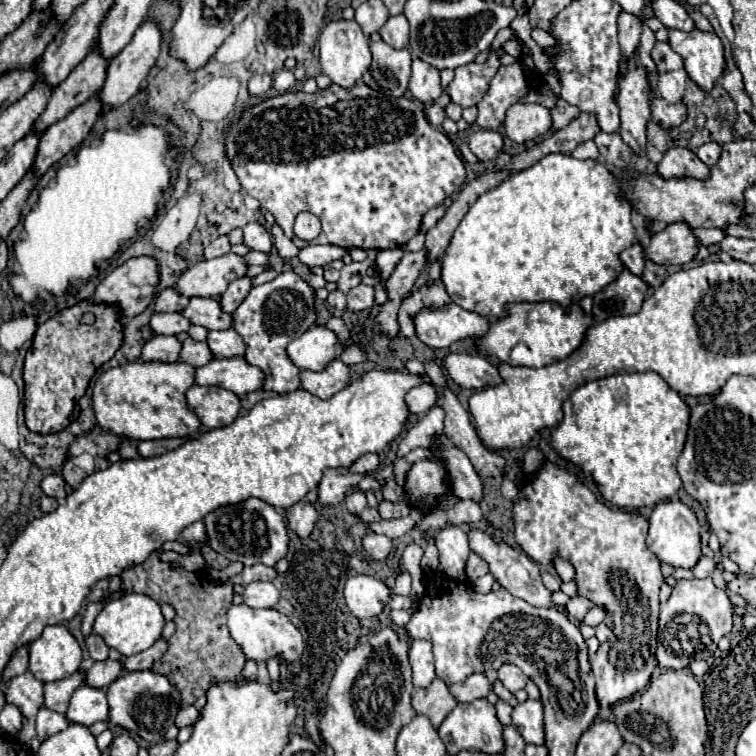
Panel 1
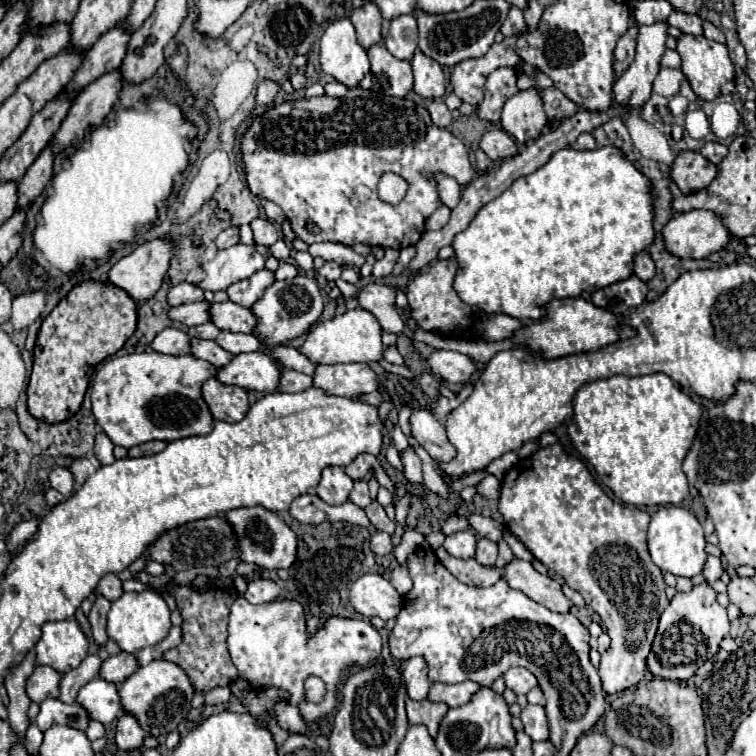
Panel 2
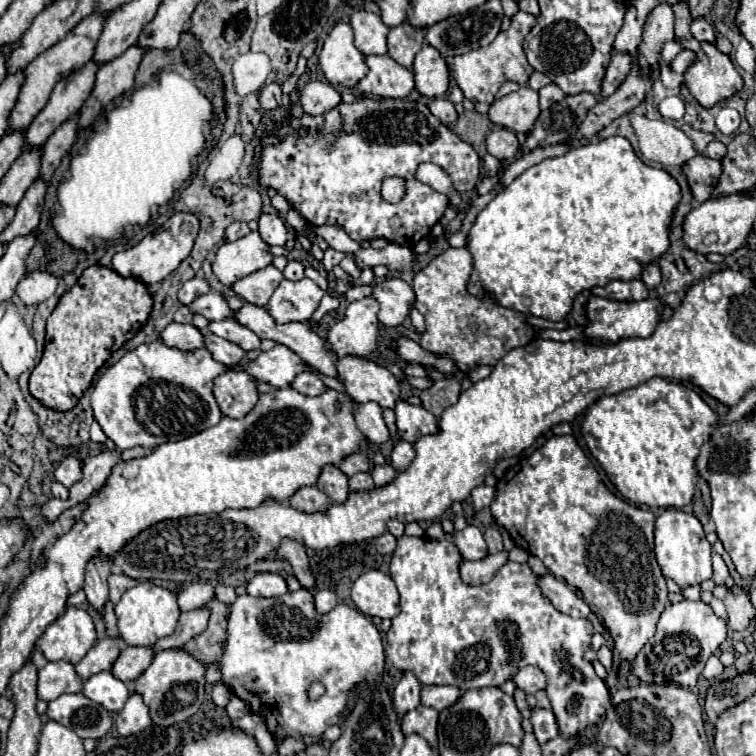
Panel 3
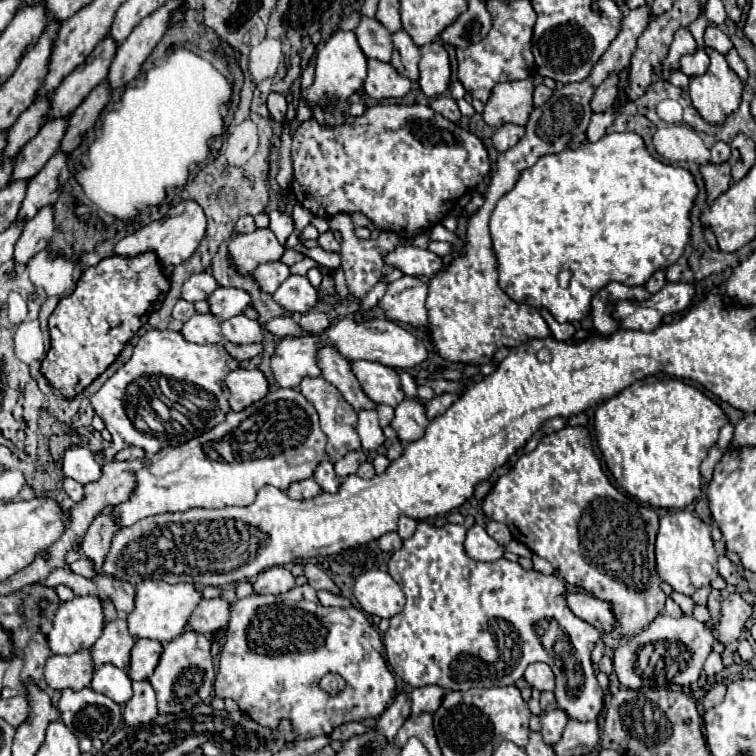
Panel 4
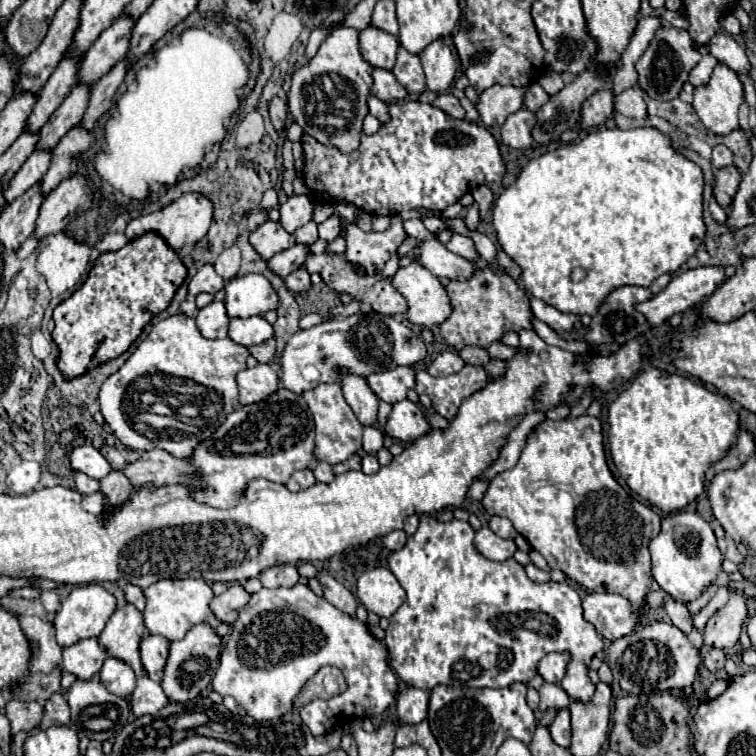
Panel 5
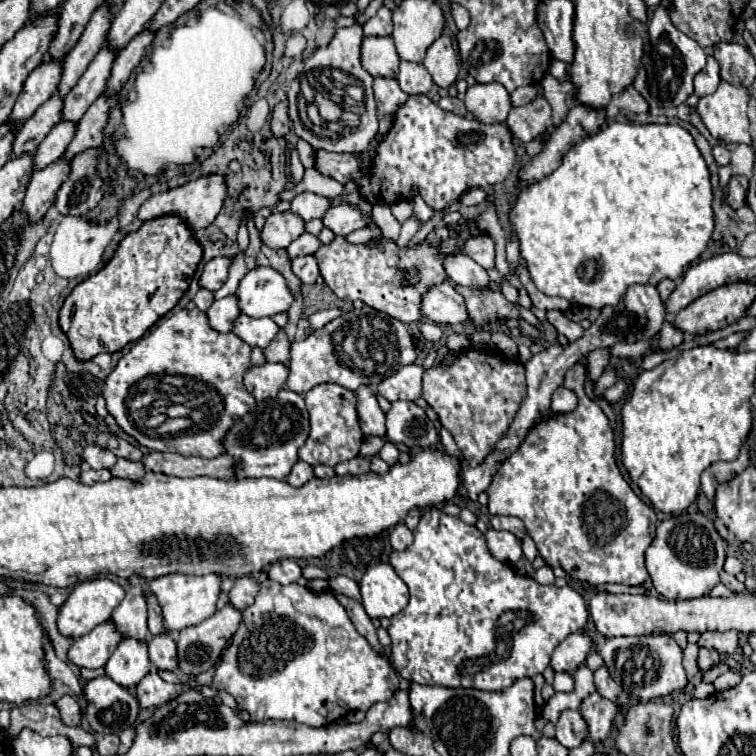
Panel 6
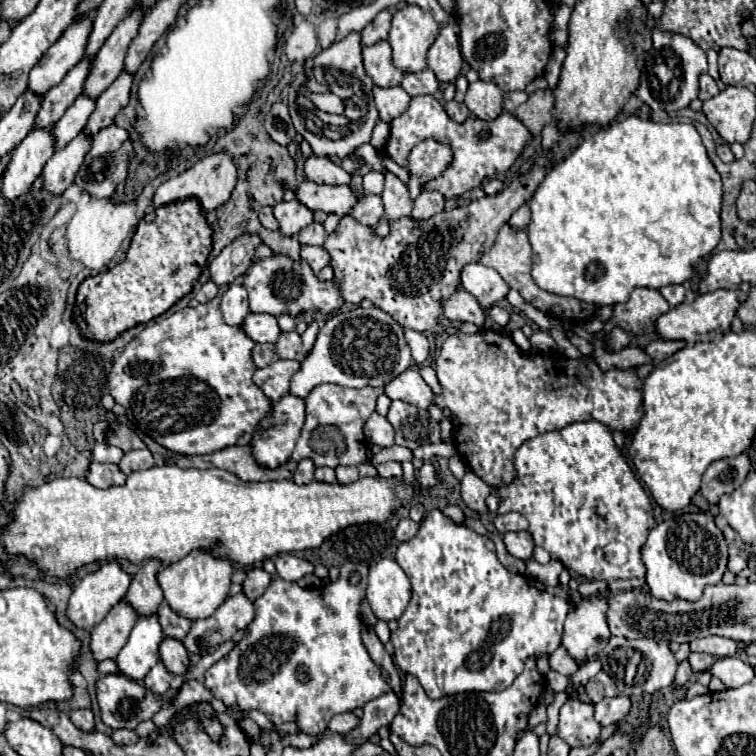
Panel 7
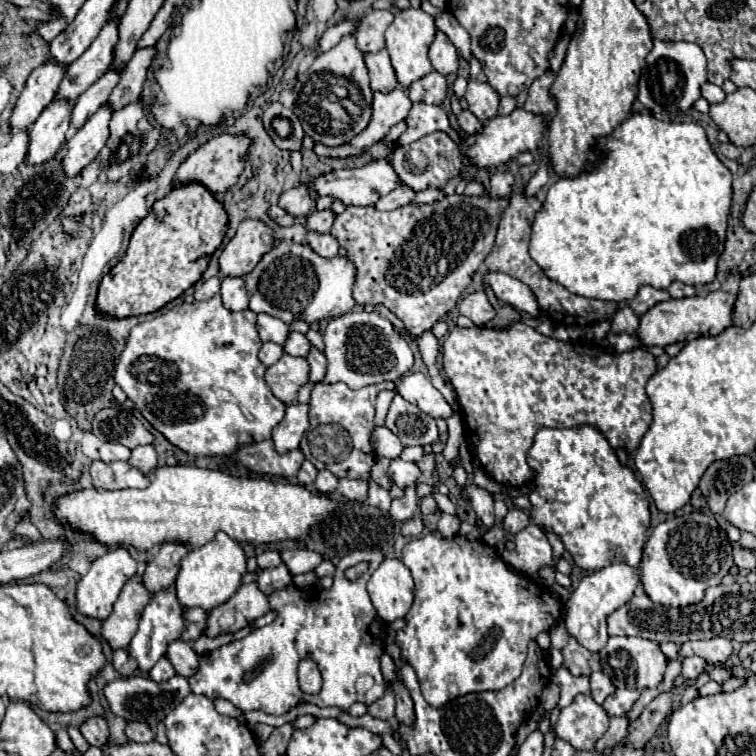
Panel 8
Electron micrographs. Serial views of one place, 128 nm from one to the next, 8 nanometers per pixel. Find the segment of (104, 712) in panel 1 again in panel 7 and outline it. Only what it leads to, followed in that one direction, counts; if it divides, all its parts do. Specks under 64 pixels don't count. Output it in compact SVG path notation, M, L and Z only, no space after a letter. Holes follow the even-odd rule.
M156 616L138 618L128 636L128 642L116 656L118 672L130 680L140 682L150 672L150 668L158 664L158 644L162 638L164 634Z

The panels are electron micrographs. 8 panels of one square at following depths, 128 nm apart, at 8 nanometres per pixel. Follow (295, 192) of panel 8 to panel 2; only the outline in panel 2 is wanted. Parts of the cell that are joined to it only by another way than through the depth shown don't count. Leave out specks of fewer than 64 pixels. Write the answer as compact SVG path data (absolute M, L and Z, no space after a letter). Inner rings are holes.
M234 244L226 250L218 250L212 262L204 262L204 278L196 282L202 290L226 290L230 284L252 276L264 268L264 256L260 256L254 246Z

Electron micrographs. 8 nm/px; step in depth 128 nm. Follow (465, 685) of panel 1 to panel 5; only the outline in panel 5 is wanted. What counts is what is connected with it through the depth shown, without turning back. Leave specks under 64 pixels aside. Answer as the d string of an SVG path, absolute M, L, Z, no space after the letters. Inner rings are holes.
M406 688L398 694L396 714L404 724L418 724L428 716L428 700L430 692L422 688Z

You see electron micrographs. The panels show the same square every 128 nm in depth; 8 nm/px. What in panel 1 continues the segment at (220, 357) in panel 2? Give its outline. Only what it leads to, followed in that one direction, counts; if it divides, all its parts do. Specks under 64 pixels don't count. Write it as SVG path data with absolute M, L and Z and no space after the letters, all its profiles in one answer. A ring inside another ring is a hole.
M186 338L186 340L182 342L180 362L198 368L198 366L208 364L210 360L212 360L212 352L210 352L210 348L208 348L206 342L196 342L196 340L192 340L192 338Z

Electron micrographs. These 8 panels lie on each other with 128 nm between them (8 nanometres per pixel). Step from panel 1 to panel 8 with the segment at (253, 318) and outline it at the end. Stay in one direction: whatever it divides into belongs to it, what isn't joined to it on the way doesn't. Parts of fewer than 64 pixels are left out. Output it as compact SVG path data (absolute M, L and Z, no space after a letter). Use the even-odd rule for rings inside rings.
M308 232L306 240L308 240L308 246L310 246L318 256L322 256L322 258L334 258L334 256L338 254L338 248L340 248L340 246L336 244L336 240L334 240L330 234L320 236L320 234L316 234L316 232ZM392 382L370 384L360 390L350 390L346 384L316 384L310 398L310 426L304 432L300 450L318 468L330 470L336 478L368 480L374 464L370 434L374 428L374 402L380 390L394 390Z

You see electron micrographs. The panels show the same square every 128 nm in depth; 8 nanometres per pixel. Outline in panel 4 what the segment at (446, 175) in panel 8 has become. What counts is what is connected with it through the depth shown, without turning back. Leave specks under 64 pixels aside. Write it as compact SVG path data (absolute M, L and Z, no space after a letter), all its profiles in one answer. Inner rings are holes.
M334 216L332 220L328 220L328 224L330 224L330 228L336 228L344 238L342 240L342 250L340 250L342 268L346 272L346 282L348 282L350 292L356 296L356 300L360 300L382 278L382 274L380 274L380 268L384 266L382 256L386 252L390 252L392 248L396 248L396 244L400 242L400 236L396 236L394 232L380 232L380 236L376 240L358 240L354 236L354 224L352 224L350 216Z

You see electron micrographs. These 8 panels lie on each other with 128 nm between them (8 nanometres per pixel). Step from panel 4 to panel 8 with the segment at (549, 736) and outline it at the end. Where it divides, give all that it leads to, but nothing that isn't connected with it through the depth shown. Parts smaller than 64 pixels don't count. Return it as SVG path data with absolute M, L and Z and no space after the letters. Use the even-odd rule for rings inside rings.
M576 696L574 702L560 710L554 726L558 738L570 742L576 750L592 750L594 742L608 730L608 716L590 696Z

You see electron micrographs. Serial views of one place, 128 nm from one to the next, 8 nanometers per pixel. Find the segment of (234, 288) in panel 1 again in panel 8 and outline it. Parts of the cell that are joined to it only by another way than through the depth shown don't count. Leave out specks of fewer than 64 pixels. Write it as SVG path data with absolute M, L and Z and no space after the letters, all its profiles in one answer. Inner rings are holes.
M324 210L324 212L312 212L308 218L306 218L306 230L310 232L318 232L318 234L328 234L330 228L332 228L332 222L334 222L334 214L330 210Z

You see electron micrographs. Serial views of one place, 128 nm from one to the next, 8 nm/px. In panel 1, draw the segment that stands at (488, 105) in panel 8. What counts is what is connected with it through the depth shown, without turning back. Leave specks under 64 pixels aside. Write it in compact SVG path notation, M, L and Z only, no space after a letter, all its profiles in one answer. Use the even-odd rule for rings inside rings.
M514 104L506 112L506 136L518 144L540 140L552 128L550 110L540 104Z

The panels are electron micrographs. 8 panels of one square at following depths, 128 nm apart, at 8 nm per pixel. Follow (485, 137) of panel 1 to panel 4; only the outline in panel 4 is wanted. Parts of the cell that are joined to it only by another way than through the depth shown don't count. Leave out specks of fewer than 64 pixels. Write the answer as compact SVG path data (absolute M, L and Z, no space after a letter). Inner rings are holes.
M504 124L502 128L498 128L492 136L492 144L498 152L506 152L510 150L520 138L524 136L524 128L522 126L514 126L514 124Z

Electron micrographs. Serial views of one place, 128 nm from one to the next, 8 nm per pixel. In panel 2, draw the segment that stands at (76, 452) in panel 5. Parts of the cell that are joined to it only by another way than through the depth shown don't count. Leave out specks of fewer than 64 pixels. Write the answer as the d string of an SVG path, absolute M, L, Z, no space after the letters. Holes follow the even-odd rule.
M54 468L50 472L50 486L54 490L58 490L62 496L70 496L72 494L72 486L74 486L74 480L72 480L72 474L68 468Z

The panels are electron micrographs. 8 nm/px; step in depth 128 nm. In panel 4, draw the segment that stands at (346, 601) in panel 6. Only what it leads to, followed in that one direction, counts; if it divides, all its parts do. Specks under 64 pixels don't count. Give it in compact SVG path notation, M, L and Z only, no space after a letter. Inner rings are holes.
M304 564L304 576L306 576L308 584L310 584L314 590L338 592L338 588L334 586L334 582L332 582L316 564Z

